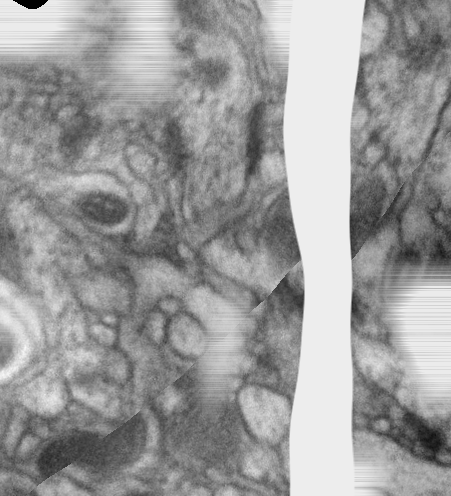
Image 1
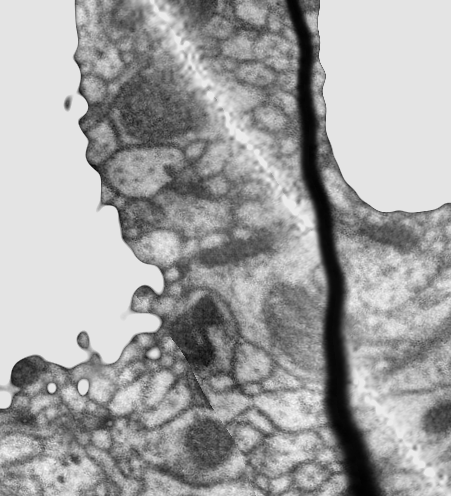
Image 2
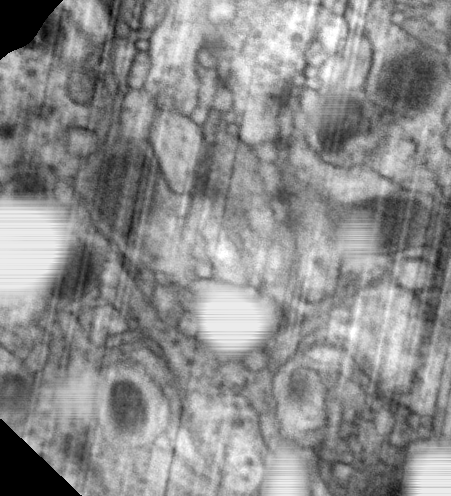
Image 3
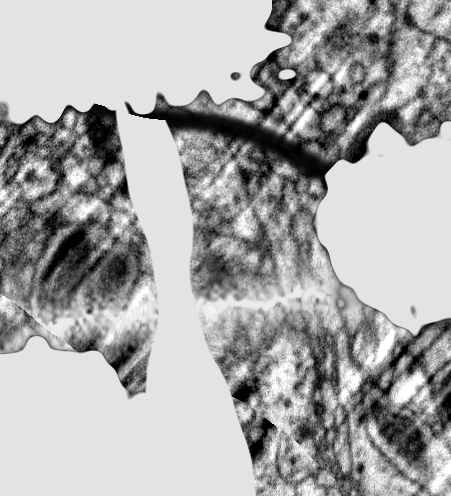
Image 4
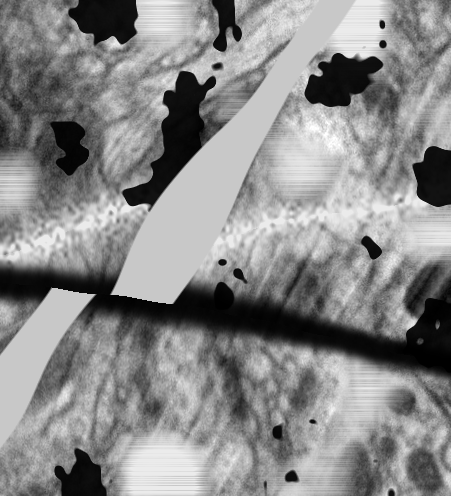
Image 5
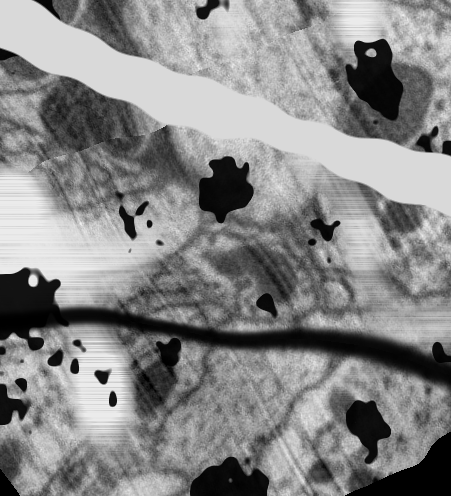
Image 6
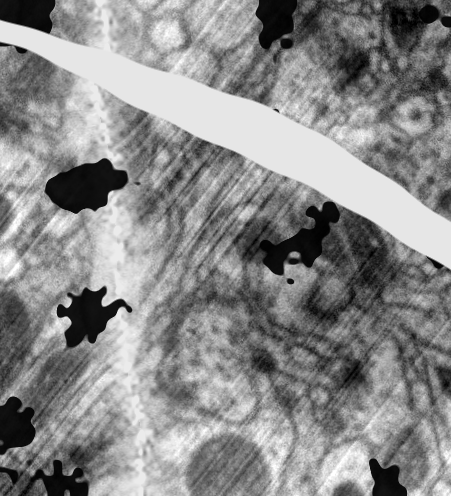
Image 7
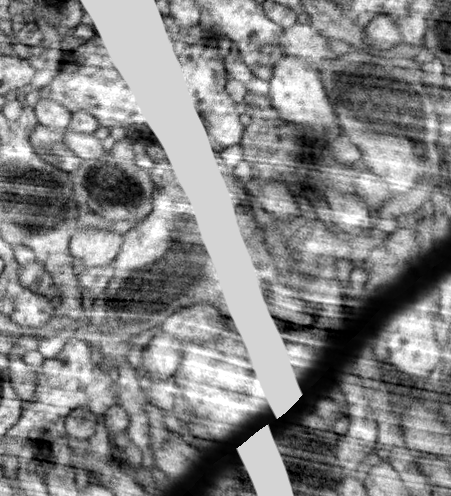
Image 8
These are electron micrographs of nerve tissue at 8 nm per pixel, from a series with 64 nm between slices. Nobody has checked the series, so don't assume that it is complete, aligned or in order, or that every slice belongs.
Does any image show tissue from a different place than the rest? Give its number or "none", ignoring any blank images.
6

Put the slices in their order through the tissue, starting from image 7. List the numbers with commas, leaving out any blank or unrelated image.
7, 4, 5, 1, 2, 3, 8

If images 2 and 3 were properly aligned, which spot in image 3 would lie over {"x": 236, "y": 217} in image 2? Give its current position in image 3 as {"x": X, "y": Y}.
{"x": 261, "y": 210}

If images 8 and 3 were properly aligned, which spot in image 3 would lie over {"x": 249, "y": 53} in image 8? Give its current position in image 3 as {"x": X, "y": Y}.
{"x": 187, "y": 81}

